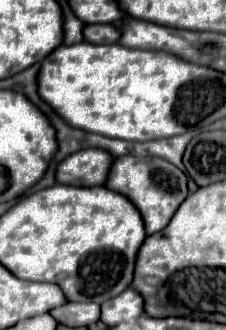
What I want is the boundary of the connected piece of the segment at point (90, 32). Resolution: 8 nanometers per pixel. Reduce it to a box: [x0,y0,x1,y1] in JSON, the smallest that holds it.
[83,25,121,43]

